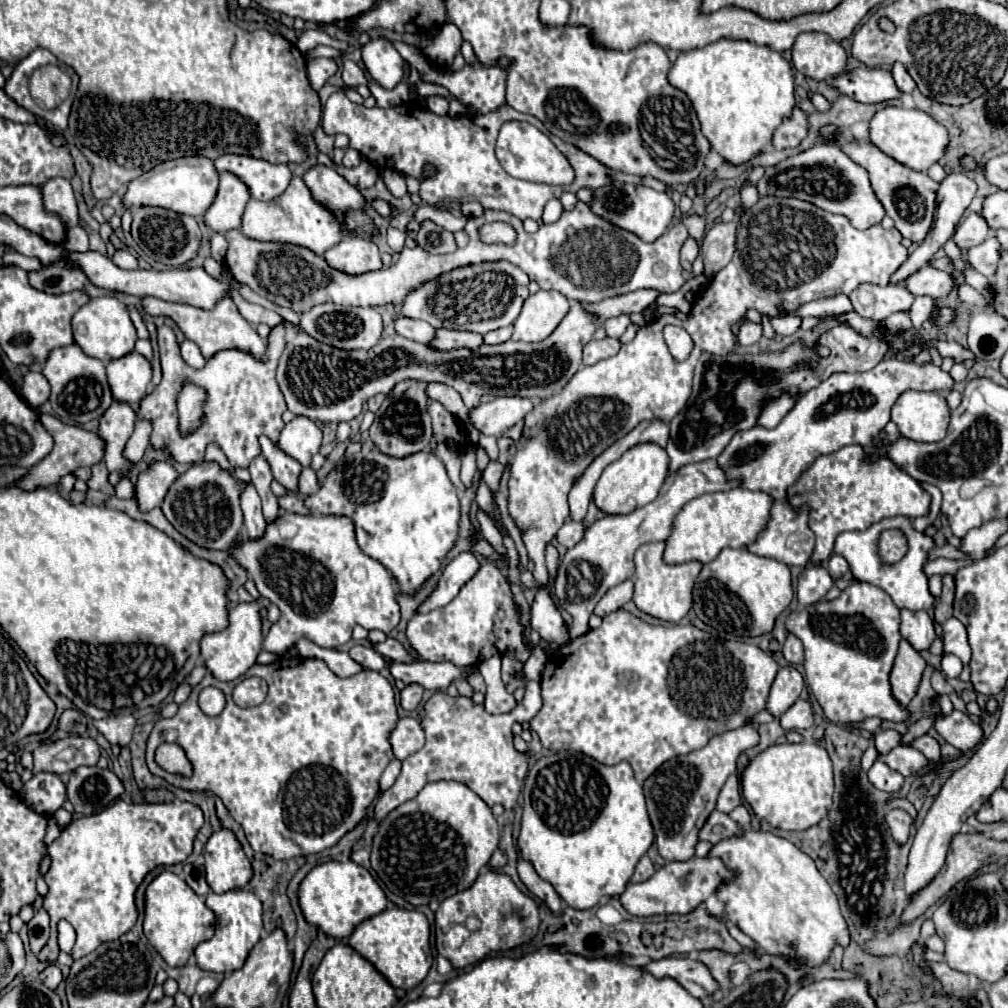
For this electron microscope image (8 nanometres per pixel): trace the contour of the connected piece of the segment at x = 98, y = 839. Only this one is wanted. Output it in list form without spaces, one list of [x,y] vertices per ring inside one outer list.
[[[116,800],[116,804],[112,804],[110,808],[92,816],[82,816],[72,824],[68,824],[48,848],[50,868],[44,874],[44,880],[50,892],[44,898],[44,910],[50,914],[50,940],[46,942],[46,948],[38,952],[38,960],[46,964],[56,962],[60,952],[56,944],[56,924],[60,918],[68,920],[76,930],[76,944],[70,952],[74,960],[90,954],[102,942],[110,942],[126,934],[138,920],[138,912],[134,904],[134,892],[138,884],[152,868],[172,866],[186,860],[192,852],[192,842],[198,830],[202,828],[202,824],[204,824],[202,810],[196,804],[182,802],[182,800],[164,802],[164,804],[128,804],[124,800]]]

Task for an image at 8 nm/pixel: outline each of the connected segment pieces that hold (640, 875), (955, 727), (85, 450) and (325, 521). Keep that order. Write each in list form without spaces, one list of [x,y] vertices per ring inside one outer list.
[[[644,856],[644,858],[638,862],[636,872],[634,872],[634,876],[631,877],[630,882],[639,883],[642,882],[642,880],[648,880],[652,874],[654,874],[654,866],[652,866],[650,858],[648,858],[648,856]]]
[[[954,710],[946,718],[940,716],[940,720],[936,720],[936,730],[948,744],[962,752],[976,748],[984,740],[982,726],[978,722],[972,722],[970,716],[958,710]]]
[[[42,414],[40,422],[46,428],[46,432],[54,438],[54,448],[52,448],[52,452],[40,464],[36,464],[34,468],[30,468],[32,472],[18,484],[20,488],[34,490],[38,486],[54,486],[68,472],[74,472],[80,466],[94,466],[94,464],[98,464],[104,458],[104,440],[98,434],[88,432],[88,430],[78,428],[78,426],[62,424],[58,418],[54,418],[50,414]]]
[[[286,512],[266,528],[266,534],[260,540],[242,540],[234,548],[232,556],[240,566],[248,570],[248,576],[252,576],[252,580],[256,582],[258,592],[272,604],[276,604],[282,612],[280,620],[264,638],[264,650],[278,656],[286,654],[300,638],[308,638],[322,648],[338,648],[350,640],[352,628],[358,624],[366,630],[382,630],[384,634],[388,634],[400,620],[400,608],[396,604],[396,582],[380,562],[360,550],[354,536],[354,522],[348,516],[300,516]]]

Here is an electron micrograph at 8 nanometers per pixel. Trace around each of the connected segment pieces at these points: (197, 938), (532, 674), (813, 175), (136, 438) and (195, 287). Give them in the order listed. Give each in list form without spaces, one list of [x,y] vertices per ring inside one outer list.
[[[162,870],[146,888],[144,894],[144,924],[142,932],[148,942],[170,966],[182,966],[192,956],[194,948],[214,936],[214,912],[204,904],[204,896],[198,896],[178,874]]]
[[[534,648],[530,658],[524,664],[524,670],[522,670],[524,680],[540,680],[540,674],[542,674],[542,668],[544,668],[546,660],[548,660],[546,654],[540,648]]]
[[[816,144],[806,152],[782,160],[776,166],[768,166],[764,178],[758,180],[758,192],[806,200],[826,212],[846,216],[858,230],[880,224],[884,218],[884,208],[870,188],[868,172],[852,162],[840,148],[830,144]]]
[[[138,418],[136,420],[136,428],[134,428],[134,434],[130,436],[128,444],[126,444],[126,450],[124,450],[124,456],[128,460],[136,460],[140,462],[148,442],[150,442],[150,432],[152,432],[152,424],[148,420],[142,420]]]
[[[72,252],[70,260],[80,266],[88,280],[100,288],[106,290],[118,290],[124,294],[134,294],[134,296],[156,296],[162,298],[166,302],[182,302],[182,304],[190,304],[202,310],[212,310],[216,308],[218,300],[230,298],[230,284],[226,280],[220,278],[212,278],[204,268],[174,268],[174,270],[164,270],[164,272],[156,272],[156,270],[122,270],[118,268],[108,256],[100,254],[100,252]]]

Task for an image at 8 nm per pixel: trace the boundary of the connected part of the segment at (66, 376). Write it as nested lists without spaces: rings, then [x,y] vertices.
[[[78,344],[52,350],[46,364],[44,364],[42,374],[48,378],[48,382],[52,386],[50,404],[60,420],[86,424],[90,420],[100,418],[106,412],[106,408],[110,408],[110,404],[114,402],[112,392],[110,392],[108,382],[106,382],[104,362],[98,358],[86,356],[82,352],[82,348],[78,348]]]

